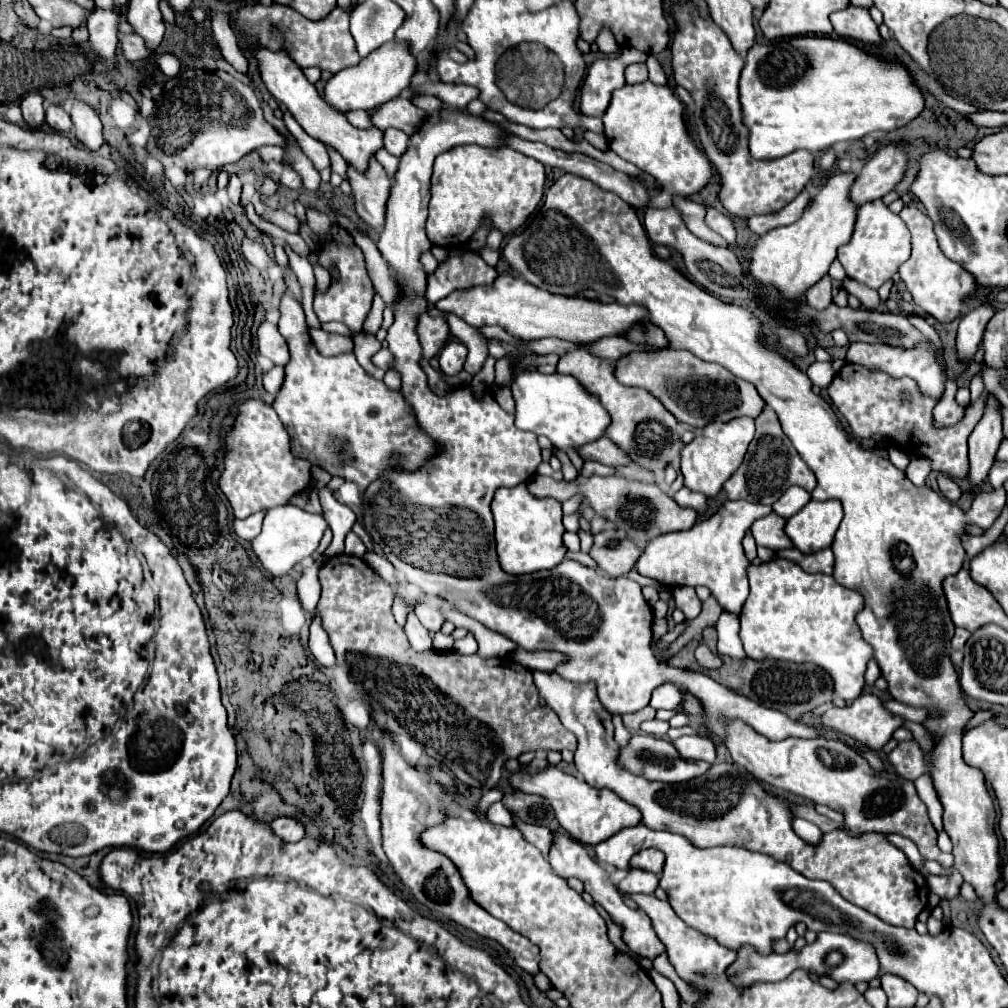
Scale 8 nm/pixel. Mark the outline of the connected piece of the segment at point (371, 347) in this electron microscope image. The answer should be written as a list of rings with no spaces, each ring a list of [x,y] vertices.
[[[367,332],[357,334],[357,336],[353,338],[353,342],[355,342],[355,358],[357,358],[357,362],[363,366],[363,370],[365,370],[369,376],[381,380],[385,372],[379,370],[379,368],[375,368],[375,366],[371,364],[371,356],[381,350],[381,342],[379,342],[373,334],[367,334]]]

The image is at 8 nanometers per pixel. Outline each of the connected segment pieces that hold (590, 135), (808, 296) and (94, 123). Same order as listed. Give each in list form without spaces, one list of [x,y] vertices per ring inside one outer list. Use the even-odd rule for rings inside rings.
[[[585,131],[584,138],[594,147],[600,150],[607,150],[609,144],[604,134],[596,134],[591,131]]]
[[[823,276],[817,284],[813,284],[807,292],[805,292],[805,300],[813,306],[813,308],[827,308],[827,304],[831,304],[831,288],[833,282],[829,276]]]
[[[75,100],[71,108],[71,120],[75,124],[75,136],[87,150],[97,150],[103,144],[103,124],[93,106],[83,100]]]

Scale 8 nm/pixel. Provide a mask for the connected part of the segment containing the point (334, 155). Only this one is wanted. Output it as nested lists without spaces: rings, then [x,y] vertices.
[[[325,144],[325,148],[327,148],[329,158],[331,158],[331,170],[333,170],[333,172],[337,172],[337,174],[341,174],[343,178],[347,178],[347,176],[345,176],[347,162],[343,160],[343,156],[341,156],[341,154],[339,154],[335,148],[331,148],[331,146],[327,146],[327,144]]]

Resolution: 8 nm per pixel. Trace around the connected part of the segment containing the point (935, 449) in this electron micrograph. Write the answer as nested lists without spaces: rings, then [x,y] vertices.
[[[845,364],[841,370],[829,384],[829,396],[833,404],[839,408],[839,412],[847,418],[857,438],[871,438],[873,434],[885,434],[885,438],[899,448],[909,444],[915,450],[923,452],[919,456],[929,458],[931,468],[935,472],[943,472],[951,478],[964,478],[967,475],[969,468],[967,442],[969,434],[979,422],[979,416],[983,416],[985,394],[967,410],[965,418],[959,424],[937,430],[933,428],[931,418],[931,410],[937,402],[927,400],[927,396],[923,396],[917,390],[917,384],[913,380],[907,378],[895,380],[887,374],[871,372],[859,364]]]

